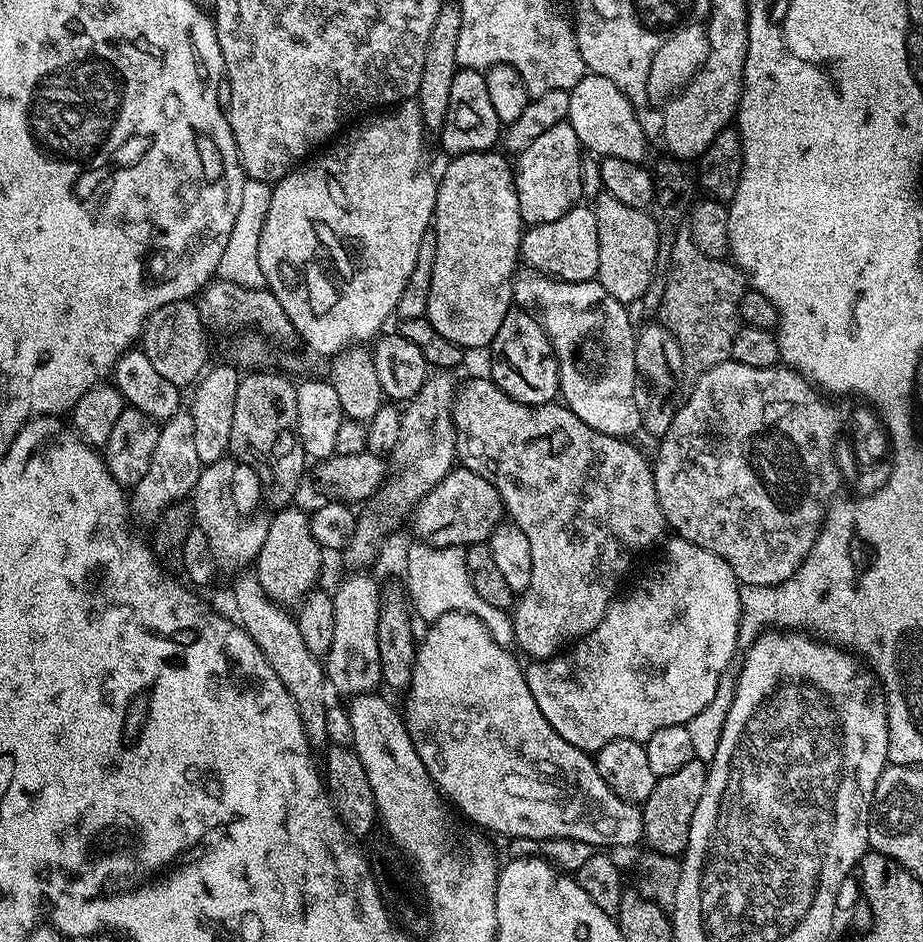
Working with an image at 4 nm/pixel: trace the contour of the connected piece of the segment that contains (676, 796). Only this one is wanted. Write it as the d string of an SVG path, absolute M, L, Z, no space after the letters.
M693 759L682 766L675 774L659 777L650 794L650 798L642 805L644 817L643 843L653 852L661 852L664 856L679 857L688 847L690 838L690 822L694 818L694 810L702 799L702 790L706 790L708 764L705 761Z

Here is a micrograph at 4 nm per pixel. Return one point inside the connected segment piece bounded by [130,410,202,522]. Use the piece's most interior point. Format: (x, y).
(175, 468)

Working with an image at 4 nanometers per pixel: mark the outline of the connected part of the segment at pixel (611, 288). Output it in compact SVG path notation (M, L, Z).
M604 194L594 204L598 218L598 274L600 285L625 306L632 306L641 299L651 276L654 274L655 259L658 253L658 226L655 215L642 208L631 208L626 202Z

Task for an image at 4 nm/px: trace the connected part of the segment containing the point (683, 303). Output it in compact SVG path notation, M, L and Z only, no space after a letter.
M680 238L675 243L666 294L658 316L678 342L689 377L699 377L701 372L708 372L731 357L734 334L742 326L739 303L745 291L746 277L735 263L702 254L691 238Z

